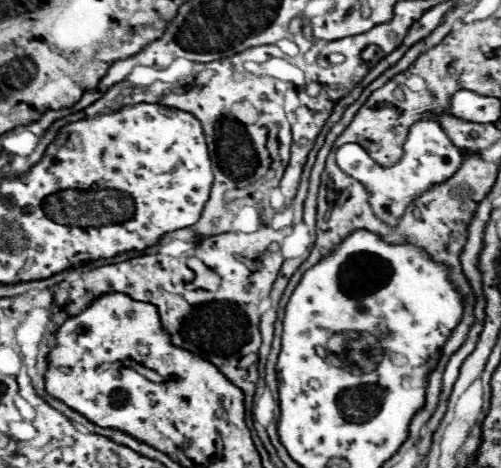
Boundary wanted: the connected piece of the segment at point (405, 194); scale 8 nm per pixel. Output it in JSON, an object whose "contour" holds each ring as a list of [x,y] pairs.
{"contour":[[[420,120],[416,122],[410,132],[408,132],[408,142],[404,144],[404,156],[400,158],[400,162],[390,168],[382,168],[380,164],[376,164],[368,152],[356,144],[356,142],[348,142],[342,144],[336,150],[336,162],[338,166],[350,174],[352,178],[360,180],[368,192],[370,192],[370,206],[374,210],[374,214],[388,222],[388,220],[398,220],[402,218],[406,206],[418,198],[422,192],[426,192],[433,184],[442,183],[450,176],[456,174],[456,170],[462,166],[464,160],[464,150],[456,148],[450,138],[446,136],[446,132],[442,130],[442,126],[434,120]]]}

